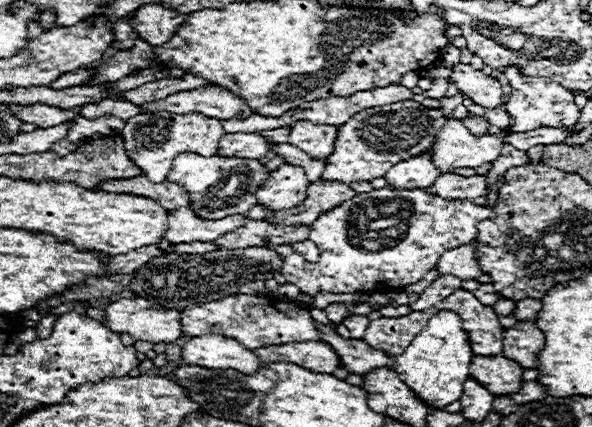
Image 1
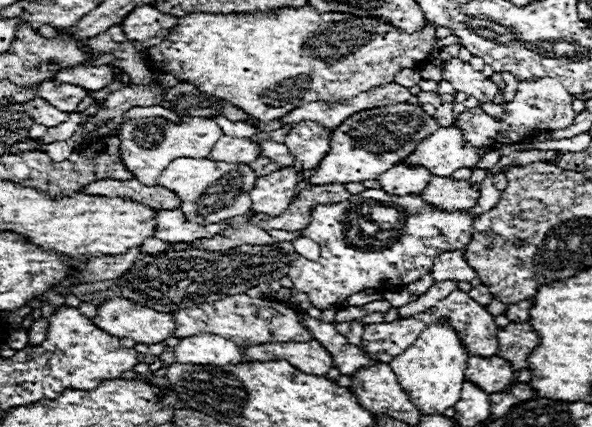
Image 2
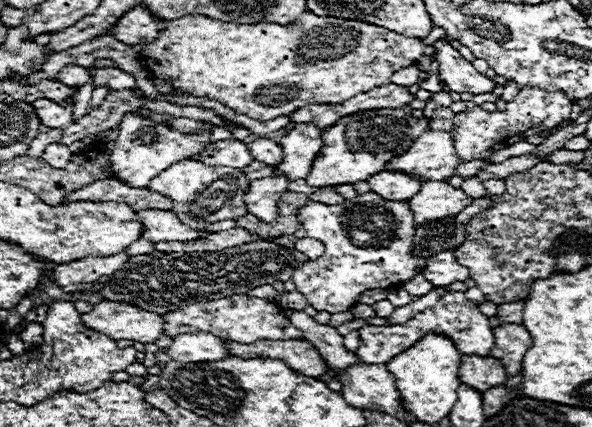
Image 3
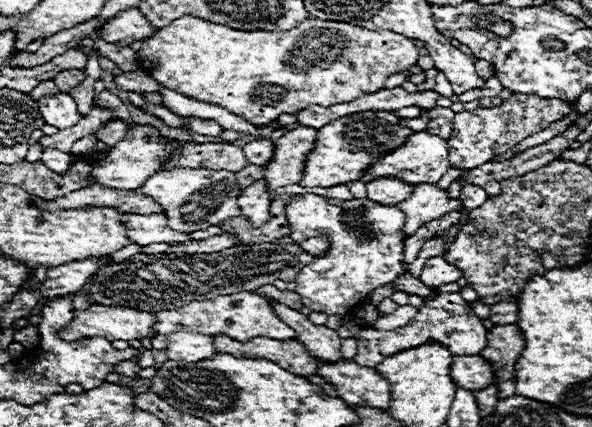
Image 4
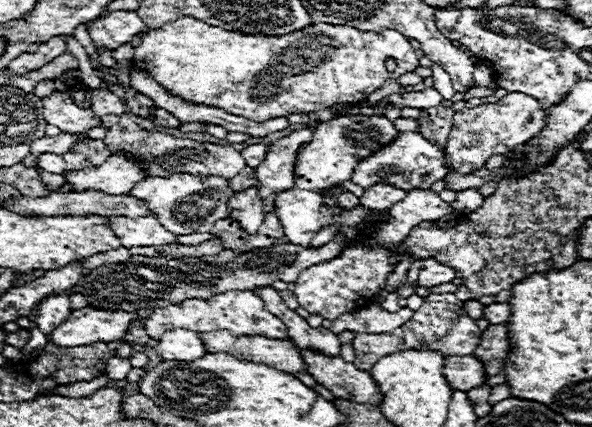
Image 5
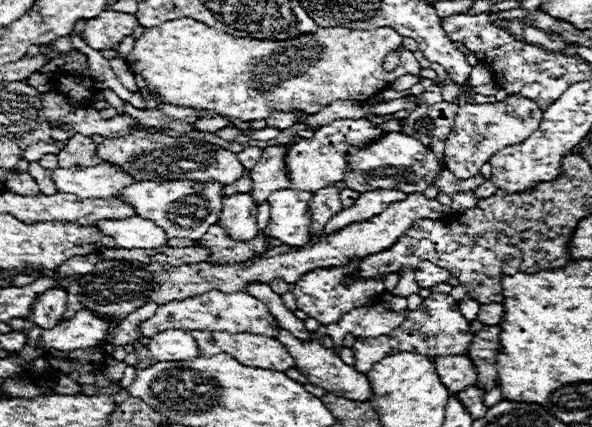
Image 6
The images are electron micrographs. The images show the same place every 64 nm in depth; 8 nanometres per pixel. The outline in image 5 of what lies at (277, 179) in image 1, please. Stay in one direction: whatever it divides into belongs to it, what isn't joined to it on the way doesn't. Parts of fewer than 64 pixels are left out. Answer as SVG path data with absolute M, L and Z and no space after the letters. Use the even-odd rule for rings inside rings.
M248 188L244 192L236 192L228 202L230 218L240 224L246 234L258 232L262 224L262 200L258 198L256 188Z

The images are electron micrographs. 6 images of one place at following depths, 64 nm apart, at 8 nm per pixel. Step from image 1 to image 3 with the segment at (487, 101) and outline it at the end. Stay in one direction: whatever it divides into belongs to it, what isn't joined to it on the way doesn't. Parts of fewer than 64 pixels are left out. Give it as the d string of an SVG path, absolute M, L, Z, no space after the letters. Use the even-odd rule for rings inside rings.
M438 40L432 44L434 54L438 60L438 70L440 78L450 86L450 90L462 94L488 94L492 92L492 80L486 78L484 74L476 72L472 62L464 60L458 50L454 50L448 42Z

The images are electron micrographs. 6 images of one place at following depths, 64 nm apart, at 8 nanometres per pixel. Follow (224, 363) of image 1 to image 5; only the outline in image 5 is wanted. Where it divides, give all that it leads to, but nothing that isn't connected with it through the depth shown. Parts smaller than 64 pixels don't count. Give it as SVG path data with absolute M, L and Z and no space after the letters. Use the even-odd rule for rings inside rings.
M176 328L162 334L154 350L162 360L186 360L186 362L198 360L206 354L202 340L194 332L184 328Z

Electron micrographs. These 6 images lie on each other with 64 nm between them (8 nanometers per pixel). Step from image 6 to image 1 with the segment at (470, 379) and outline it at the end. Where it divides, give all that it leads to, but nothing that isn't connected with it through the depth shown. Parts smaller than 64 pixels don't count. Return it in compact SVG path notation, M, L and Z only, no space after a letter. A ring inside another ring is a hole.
M474 356L470 362L470 378L478 380L492 394L512 394L522 386L524 368L504 356Z

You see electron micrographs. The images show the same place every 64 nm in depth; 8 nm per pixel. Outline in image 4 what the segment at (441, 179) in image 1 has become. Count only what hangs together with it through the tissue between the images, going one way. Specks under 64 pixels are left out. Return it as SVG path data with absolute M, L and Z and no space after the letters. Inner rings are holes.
M414 186L410 198L398 202L396 208L400 208L406 214L402 232L406 236L412 236L426 222L438 220L448 212L460 210L460 200L450 200L446 196L446 190L440 190L438 186Z

